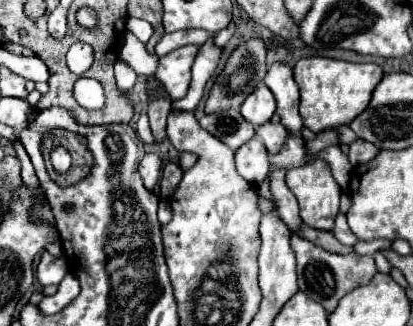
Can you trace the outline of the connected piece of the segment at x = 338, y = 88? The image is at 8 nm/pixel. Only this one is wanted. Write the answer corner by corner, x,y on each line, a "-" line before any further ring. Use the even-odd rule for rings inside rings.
301,58
295,64
295,82
301,90
301,118
303,124
317,132
327,128
349,124
355,116
359,116
371,100
375,86
383,78
383,68
379,64
353,64
345,60
333,58

